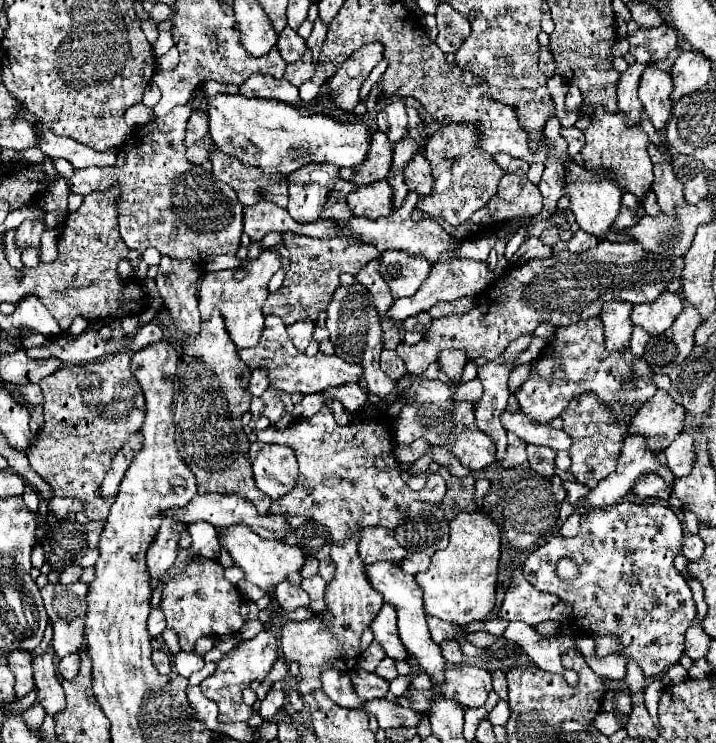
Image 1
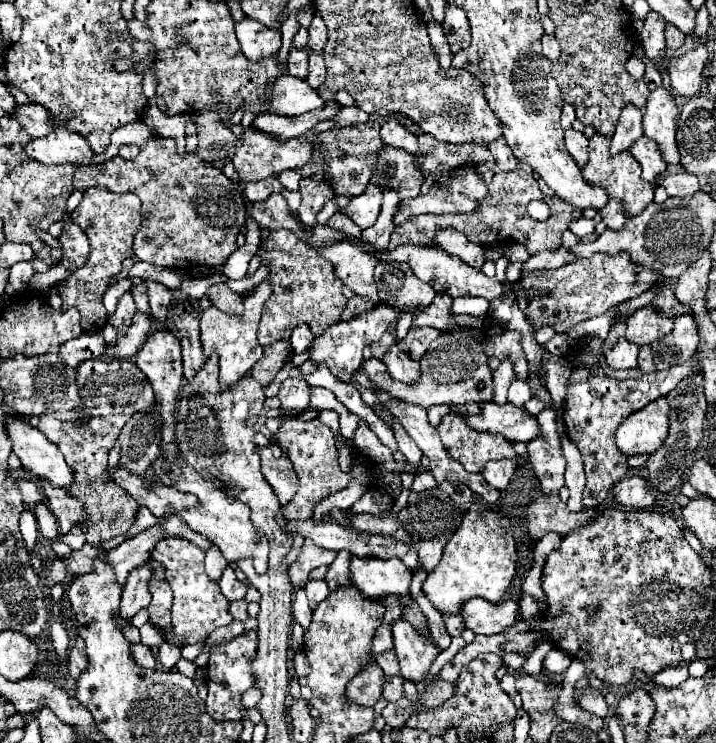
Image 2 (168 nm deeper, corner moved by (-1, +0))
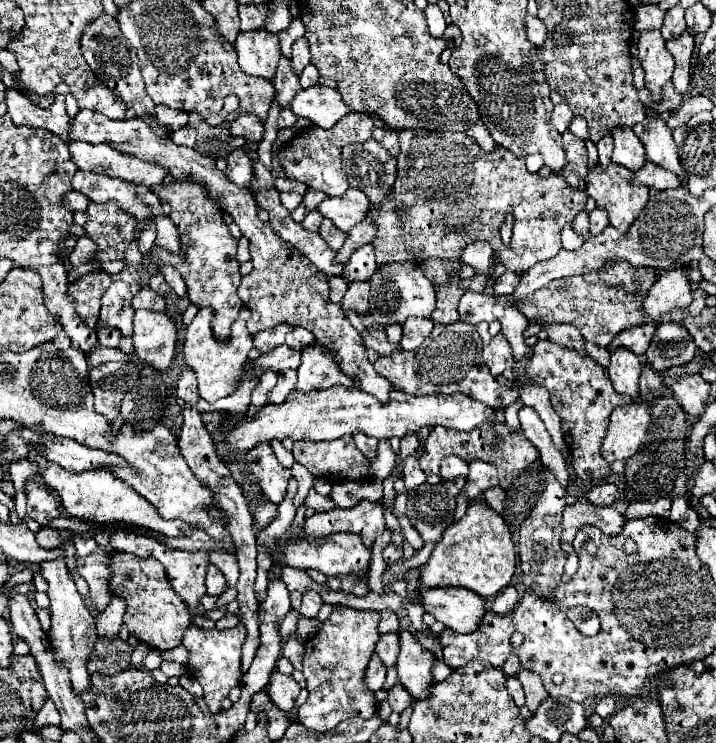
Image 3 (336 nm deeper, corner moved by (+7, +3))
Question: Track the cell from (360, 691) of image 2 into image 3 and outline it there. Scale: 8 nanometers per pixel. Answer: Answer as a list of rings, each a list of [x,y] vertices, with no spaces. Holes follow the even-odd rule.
[[[374,653],[372,659],[370,659],[370,665],[368,665],[368,669],[366,669],[366,685],[376,691],[376,689],[380,689],[380,687],[384,685],[384,681],[386,681],[384,663],[382,663],[380,657],[376,657],[376,653]]]

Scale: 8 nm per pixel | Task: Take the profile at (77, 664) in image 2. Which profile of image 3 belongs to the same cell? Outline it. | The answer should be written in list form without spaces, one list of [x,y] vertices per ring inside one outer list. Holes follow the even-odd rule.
[[[98,639],[94,645],[96,655],[88,661],[88,673],[104,673],[104,675],[116,675],[118,671],[124,671],[130,667],[130,655],[132,649],[126,641],[106,641]]]

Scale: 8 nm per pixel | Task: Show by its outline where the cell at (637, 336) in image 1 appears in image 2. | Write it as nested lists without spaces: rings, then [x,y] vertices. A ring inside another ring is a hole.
[[[644,344],[644,348],[640,348],[640,354],[638,354],[638,366],[650,374],[650,372],[656,372],[654,368],[654,362],[652,362],[652,352],[650,352],[650,346]]]

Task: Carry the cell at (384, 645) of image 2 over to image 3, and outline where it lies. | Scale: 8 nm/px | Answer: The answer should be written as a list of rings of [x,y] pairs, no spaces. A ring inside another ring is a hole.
[[[386,609],[386,611],[382,611],[380,615],[382,615],[382,621],[380,621],[380,625],[378,625],[380,633],[390,633],[390,631],[400,629],[400,627],[398,627],[398,617],[396,617],[394,611]]]

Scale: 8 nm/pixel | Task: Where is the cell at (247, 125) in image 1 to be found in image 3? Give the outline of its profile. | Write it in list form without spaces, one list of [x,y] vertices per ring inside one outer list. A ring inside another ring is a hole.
[[[234,149],[226,159],[226,177],[236,185],[248,187],[252,179],[252,159],[244,153],[244,149]]]

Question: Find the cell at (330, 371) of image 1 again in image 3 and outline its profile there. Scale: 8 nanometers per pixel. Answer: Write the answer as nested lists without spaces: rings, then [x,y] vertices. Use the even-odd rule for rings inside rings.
[[[456,321],[450,325],[434,325],[432,333],[426,337],[424,345],[414,351],[404,351],[402,347],[388,357],[380,357],[374,363],[374,369],[386,377],[394,389],[400,389],[408,395],[430,395],[430,393],[464,393],[488,407],[514,403],[520,393],[516,387],[500,385],[488,371],[482,361],[482,337],[474,325]]]

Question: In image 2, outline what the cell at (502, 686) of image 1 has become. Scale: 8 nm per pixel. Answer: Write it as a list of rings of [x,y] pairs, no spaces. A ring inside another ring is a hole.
[[[506,674],[506,676],[500,680],[500,686],[502,686],[504,692],[514,700],[514,704],[516,704],[518,708],[521,708],[522,700],[518,698],[518,694],[516,694],[516,690],[514,690],[514,676],[512,676],[512,674]]]

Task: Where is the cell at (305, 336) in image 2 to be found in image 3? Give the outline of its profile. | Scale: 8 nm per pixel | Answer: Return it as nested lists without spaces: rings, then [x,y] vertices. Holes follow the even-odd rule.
[[[296,327],[294,331],[290,331],[286,335],[286,345],[292,347],[292,349],[304,349],[304,345],[316,345],[316,337],[312,333],[308,333],[306,329],[300,329]]]

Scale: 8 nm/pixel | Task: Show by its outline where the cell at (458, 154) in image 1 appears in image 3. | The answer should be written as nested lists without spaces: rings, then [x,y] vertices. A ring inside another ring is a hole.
[[[364,219],[360,225],[356,225],[356,227],[348,233],[346,243],[344,243],[342,249],[336,253],[336,261],[340,261],[340,265],[348,263],[350,255],[352,255],[356,249],[360,249],[362,245],[370,243],[370,241],[374,239],[374,235],[376,235],[376,227],[374,227],[372,219]]]

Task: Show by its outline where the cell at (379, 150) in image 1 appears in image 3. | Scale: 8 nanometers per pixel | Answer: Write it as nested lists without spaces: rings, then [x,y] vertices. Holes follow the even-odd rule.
[[[350,113],[346,115],[338,125],[332,129],[322,129],[318,125],[310,125],[308,129],[302,129],[292,137],[290,143],[286,143],[280,149],[280,167],[284,173],[294,179],[306,183],[310,189],[318,189],[328,193],[330,197],[334,195],[344,195],[346,189],[350,187],[346,173],[342,171],[342,149],[350,143],[364,143],[372,137],[374,123],[366,113]]]

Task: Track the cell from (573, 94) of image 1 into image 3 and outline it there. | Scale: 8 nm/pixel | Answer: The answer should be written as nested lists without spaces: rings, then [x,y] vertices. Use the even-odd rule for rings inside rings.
[[[560,103],[560,105],[556,105],[554,111],[552,111],[552,125],[554,125],[560,133],[564,133],[564,131],[568,131],[572,117],[574,117],[574,115],[572,115],[570,107],[568,107],[566,103]]]

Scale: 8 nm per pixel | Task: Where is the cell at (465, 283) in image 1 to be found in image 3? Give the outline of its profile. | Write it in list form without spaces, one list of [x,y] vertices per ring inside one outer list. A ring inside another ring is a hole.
[[[280,345],[272,349],[272,353],[260,355],[256,361],[250,361],[244,365],[244,373],[238,377],[238,383],[234,389],[242,383],[242,379],[250,373],[252,377],[260,377],[264,371],[284,371],[284,369],[298,369],[300,365],[300,351],[290,349],[288,345]]]

